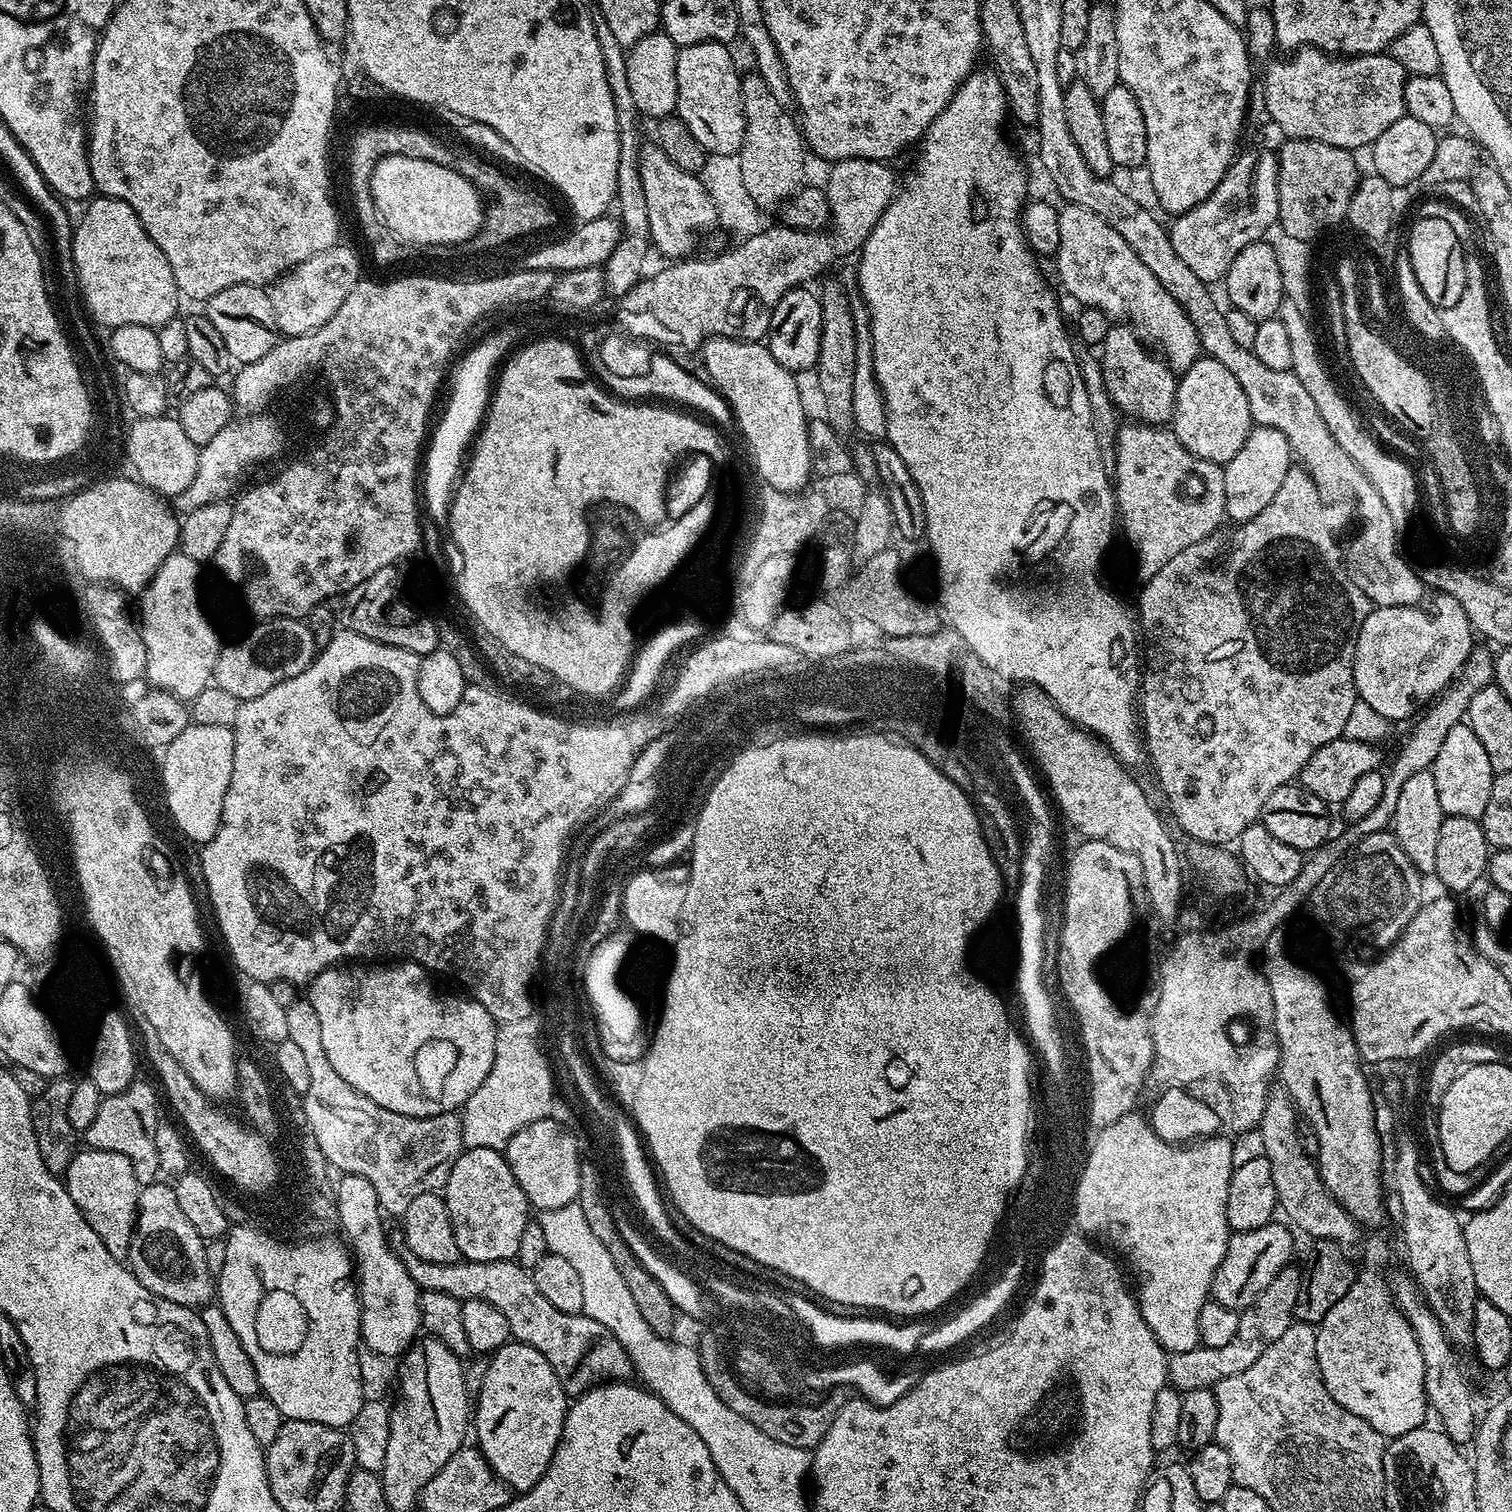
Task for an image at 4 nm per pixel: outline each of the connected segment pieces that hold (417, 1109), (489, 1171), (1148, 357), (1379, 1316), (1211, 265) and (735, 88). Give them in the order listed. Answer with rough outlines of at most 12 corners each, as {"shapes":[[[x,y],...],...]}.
{"shapes":[[[411,962],[307,985],[330,1066],[378,1106],[456,1112],[497,1021]],[[497,1149],[442,1195],[463,1259],[516,1260],[530,1205]],[[1124,322],[1098,345],[1106,390],[1136,422],[1164,426],[1177,373]],[[1361,1271],[1316,1328],[1330,1398],[1385,1438],[1429,1415],[1422,1350]],[[1241,151],[1170,224],[1212,286],[1280,219],[1277,153]],[[728,44],[678,51],[675,115],[708,154],[744,141]]]}

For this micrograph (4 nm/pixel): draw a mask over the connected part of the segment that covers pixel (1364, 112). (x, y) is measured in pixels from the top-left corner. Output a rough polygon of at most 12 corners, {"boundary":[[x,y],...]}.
{"boundary":[[1297,48],[1262,77],[1285,137],[1367,149],[1406,115],[1391,54]]}

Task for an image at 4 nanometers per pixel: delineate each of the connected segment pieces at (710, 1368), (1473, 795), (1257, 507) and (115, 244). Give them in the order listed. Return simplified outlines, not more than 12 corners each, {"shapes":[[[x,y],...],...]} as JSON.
{"shapes":[[[698,1344],[702,1370],[730,1410],[762,1434],[812,1450],[844,1405],[821,1404],[751,1396],[720,1369],[717,1345]],[[1466,722],[1431,769],[1447,816],[1479,819],[1496,775]],[[1253,427],[1223,465],[1232,522],[1262,514],[1293,467],[1286,434]],[[89,199],[73,260],[87,315],[157,329],[182,297],[126,202]]]}

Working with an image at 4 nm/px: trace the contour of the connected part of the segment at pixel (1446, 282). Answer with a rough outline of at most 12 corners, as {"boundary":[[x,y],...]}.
{"boundary":[[1440,216],[1414,221],[1406,247],[1433,306],[1458,302],[1466,248]]}

